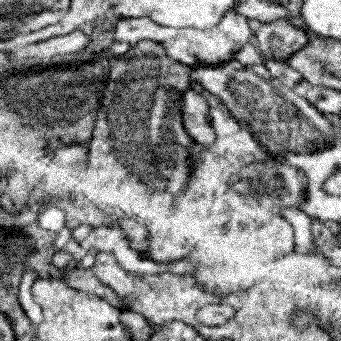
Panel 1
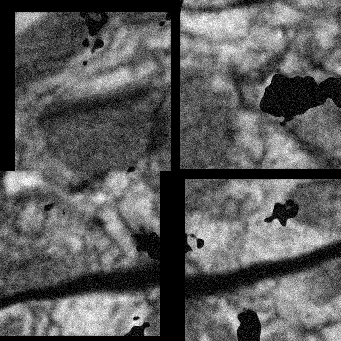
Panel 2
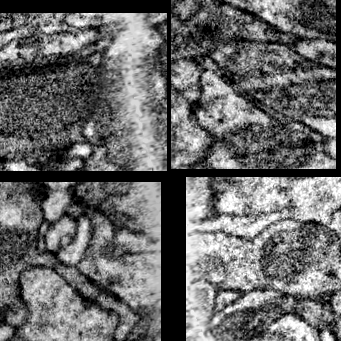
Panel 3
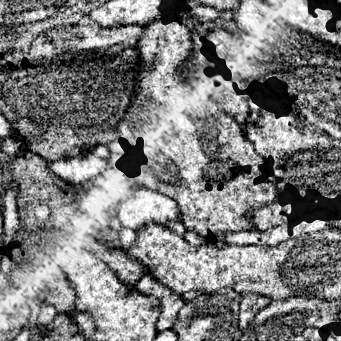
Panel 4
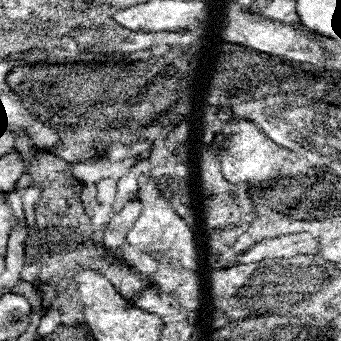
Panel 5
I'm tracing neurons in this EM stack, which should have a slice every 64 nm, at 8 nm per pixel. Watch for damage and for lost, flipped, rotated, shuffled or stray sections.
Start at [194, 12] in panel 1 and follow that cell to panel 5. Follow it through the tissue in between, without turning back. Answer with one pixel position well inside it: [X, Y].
[157, 16]

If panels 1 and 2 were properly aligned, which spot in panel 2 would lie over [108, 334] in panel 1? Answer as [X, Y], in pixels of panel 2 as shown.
[117, 300]

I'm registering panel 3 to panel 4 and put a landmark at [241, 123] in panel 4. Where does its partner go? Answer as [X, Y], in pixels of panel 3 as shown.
[197, 104]

